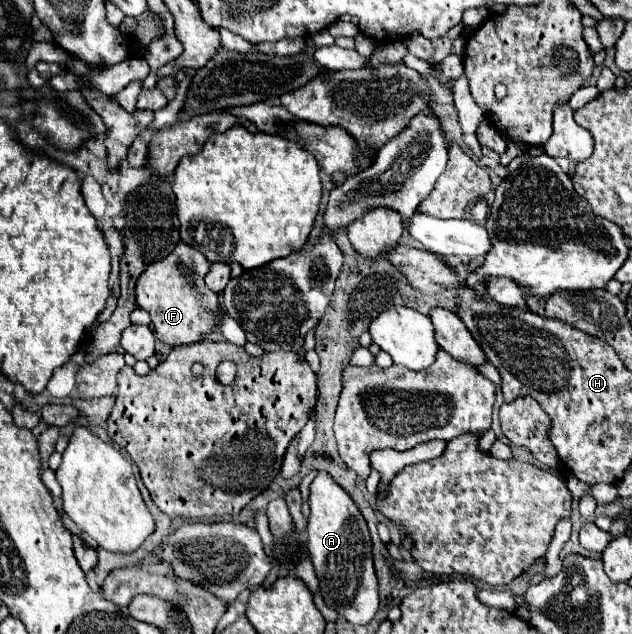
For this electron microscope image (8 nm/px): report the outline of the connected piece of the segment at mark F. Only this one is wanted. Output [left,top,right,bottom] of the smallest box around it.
[136,244,224,344]

